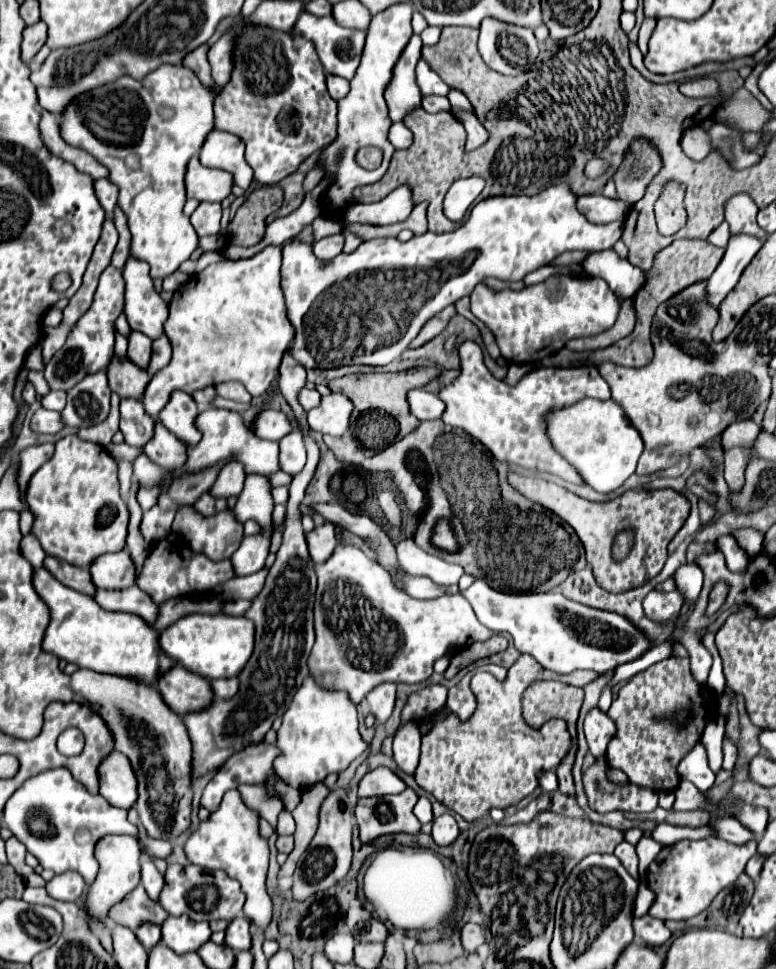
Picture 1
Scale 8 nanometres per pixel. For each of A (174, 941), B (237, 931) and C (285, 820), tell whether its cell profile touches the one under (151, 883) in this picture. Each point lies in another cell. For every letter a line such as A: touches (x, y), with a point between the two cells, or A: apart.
A: apart
B: apart
C: apart

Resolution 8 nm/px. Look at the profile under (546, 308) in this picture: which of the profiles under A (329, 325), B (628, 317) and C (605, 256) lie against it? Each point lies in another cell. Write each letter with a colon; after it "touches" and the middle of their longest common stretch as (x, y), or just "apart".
A: touches (473, 289)
B: touches (600, 331)
C: touches (607, 285)

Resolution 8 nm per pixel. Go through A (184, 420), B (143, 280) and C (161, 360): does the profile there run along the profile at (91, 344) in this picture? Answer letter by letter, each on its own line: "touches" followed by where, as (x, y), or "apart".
A: apart
B: touches (124, 290)
C: apart

